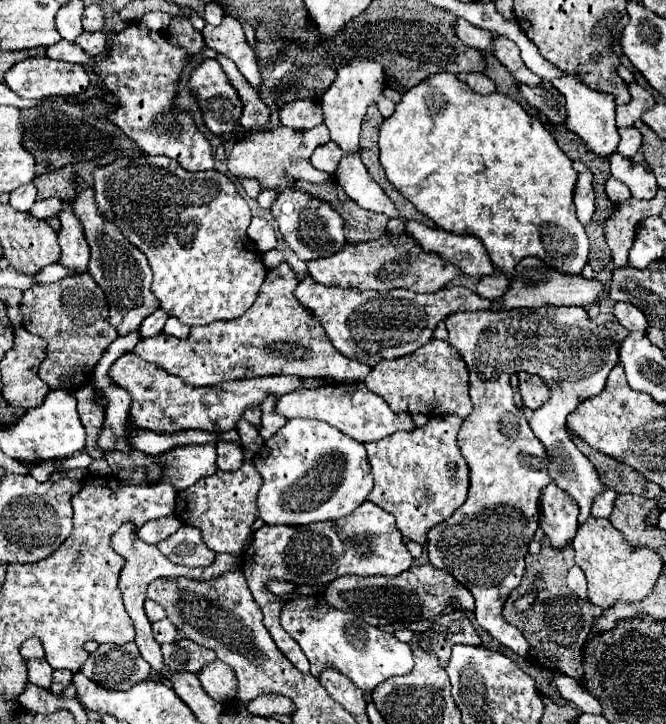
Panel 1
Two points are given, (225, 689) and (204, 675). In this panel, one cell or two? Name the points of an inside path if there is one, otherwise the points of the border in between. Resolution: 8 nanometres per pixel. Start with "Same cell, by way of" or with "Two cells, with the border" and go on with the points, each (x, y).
Same cell, by way of (217, 680)

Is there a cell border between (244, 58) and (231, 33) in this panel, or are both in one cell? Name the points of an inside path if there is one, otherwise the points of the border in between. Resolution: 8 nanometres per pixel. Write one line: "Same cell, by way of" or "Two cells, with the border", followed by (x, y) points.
Same cell, by way of (249, 54), (235, 50)

